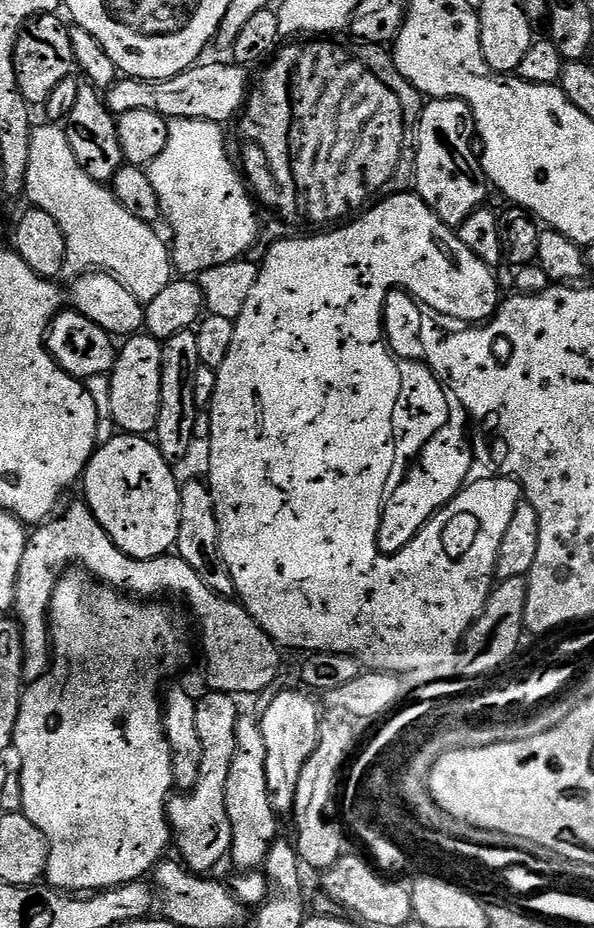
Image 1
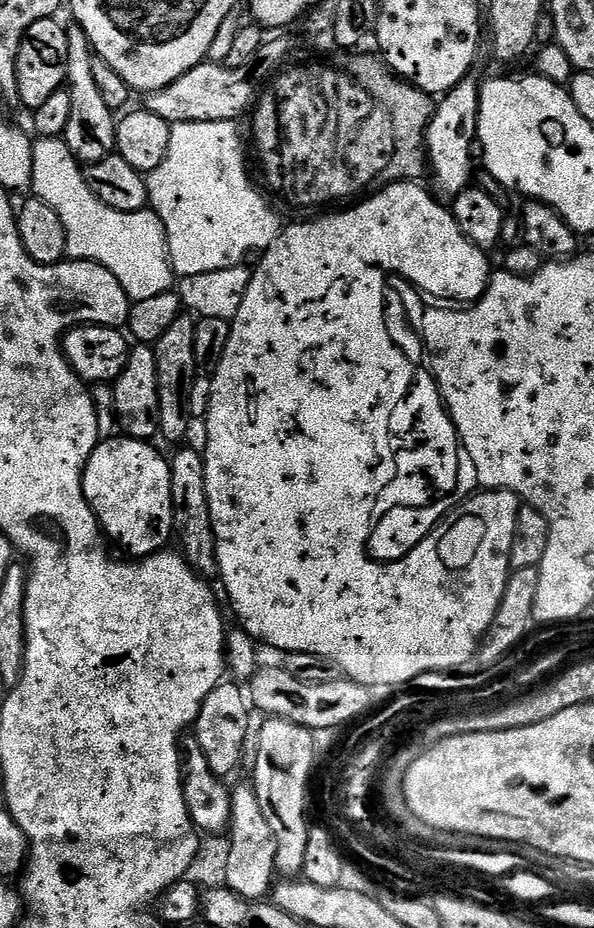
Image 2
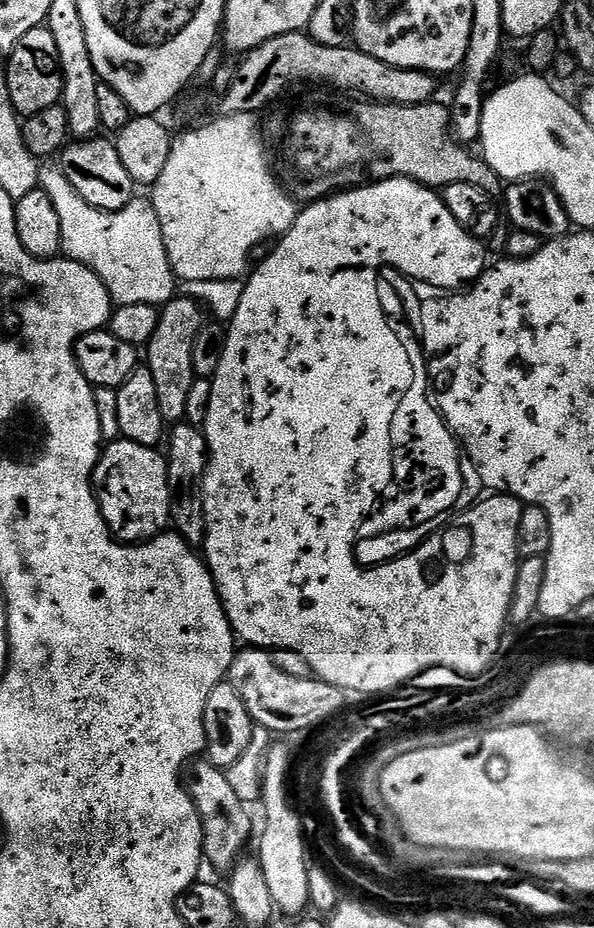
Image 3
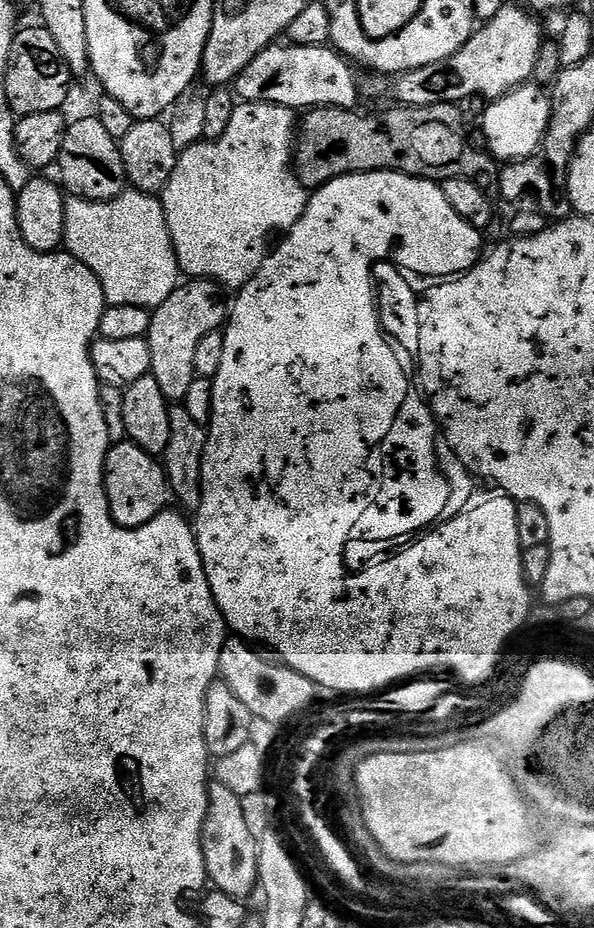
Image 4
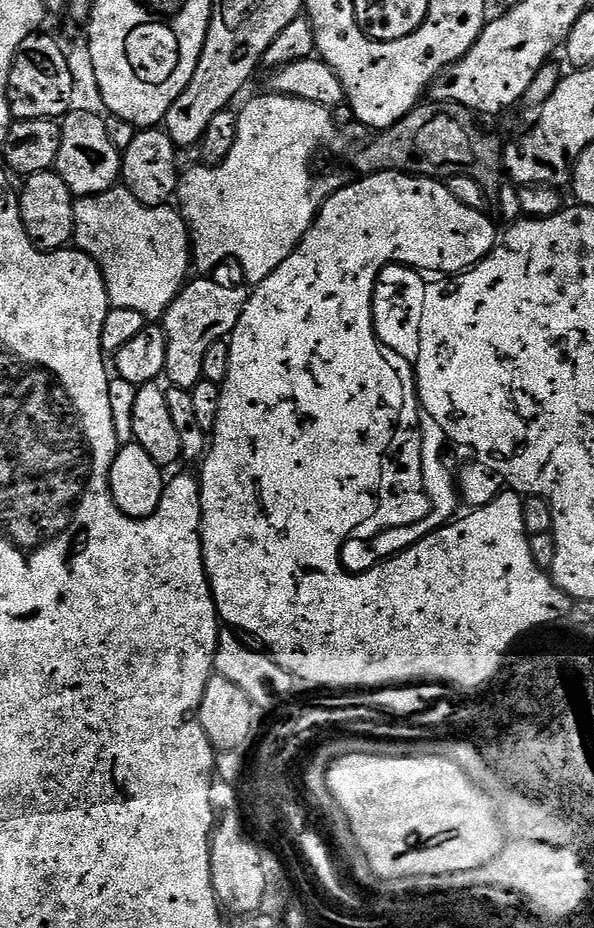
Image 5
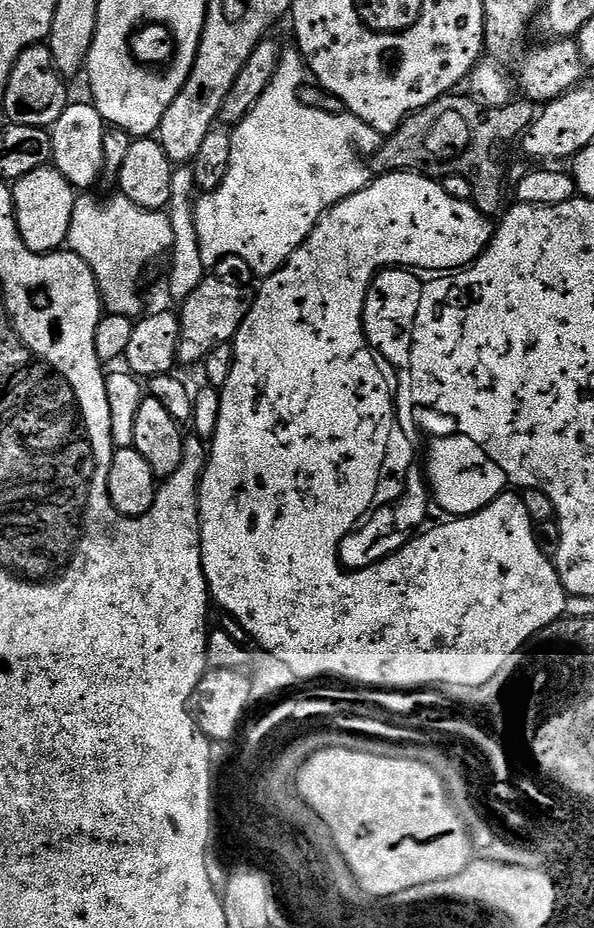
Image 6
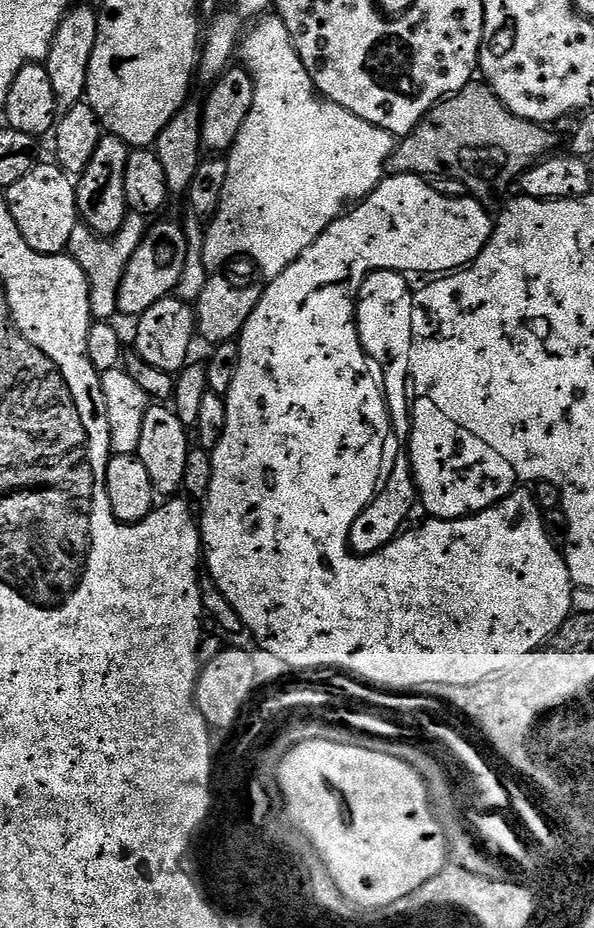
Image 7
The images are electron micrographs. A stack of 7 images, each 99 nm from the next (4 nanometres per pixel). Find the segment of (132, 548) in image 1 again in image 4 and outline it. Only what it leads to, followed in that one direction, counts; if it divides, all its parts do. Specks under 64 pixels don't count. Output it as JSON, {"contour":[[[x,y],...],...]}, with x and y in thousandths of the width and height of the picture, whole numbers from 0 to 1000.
{"contour":[[[195,476],[180,484],[175,494],[175,527],[182,533],[189,559],[209,569],[231,569],[253,563],[268,552],[278,551],[281,543],[276,542],[286,539],[274,499],[221,476]]]}

